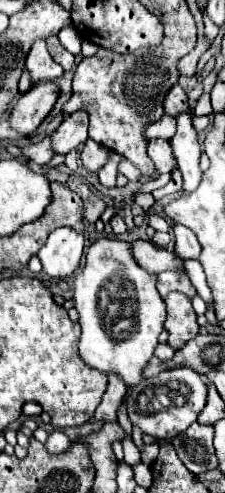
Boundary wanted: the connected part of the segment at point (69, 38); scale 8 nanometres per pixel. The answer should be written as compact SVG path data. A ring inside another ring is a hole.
M65 26L61 32L59 32L59 40L61 40L61 44L71 52L71 54L81 54L81 36L79 36L79 32L73 28L73 26Z

